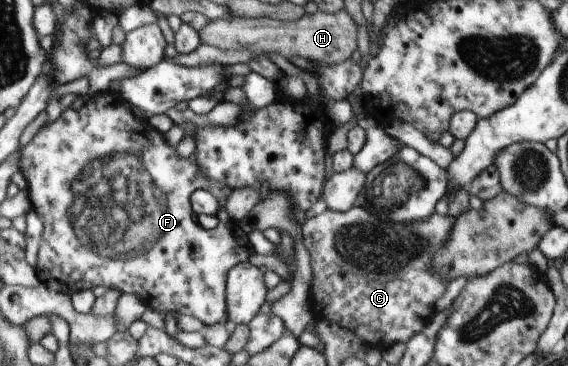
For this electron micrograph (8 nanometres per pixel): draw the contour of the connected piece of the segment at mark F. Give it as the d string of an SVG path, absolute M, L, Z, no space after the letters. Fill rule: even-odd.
M118 92L95 93L90 95L90 99L84 102L78 109L66 108L60 112L60 115L48 127L42 128L37 132L32 141L28 143L22 150L21 155L21 171L26 176L29 183L28 192L31 195L33 209L36 210L44 221L44 239L39 247L39 261L37 262L37 274L43 281L45 288L53 289L61 294L70 296L71 293L91 290L92 288L102 286L105 289L114 288L119 293L137 295L143 303L150 309L166 314L182 313L198 318L206 325L214 325L215 323L228 323L230 325L247 325L258 313L258 309L262 309L260 305L264 303L264 295L267 295L264 289L264 281L262 281L262 273L250 265L250 263L240 263L248 259L248 251L242 245L236 245L234 237L232 237L232 223L228 219L225 208L225 201L232 193L224 182L220 183L208 179L204 172L197 166L195 157L180 157L176 154L176 148L168 145L156 128L148 125L144 120L140 120L133 114L128 103L122 101ZM196 190L208 190L216 199L219 205L217 224L212 229L204 229L196 220L196 215L190 205L190 194Z

